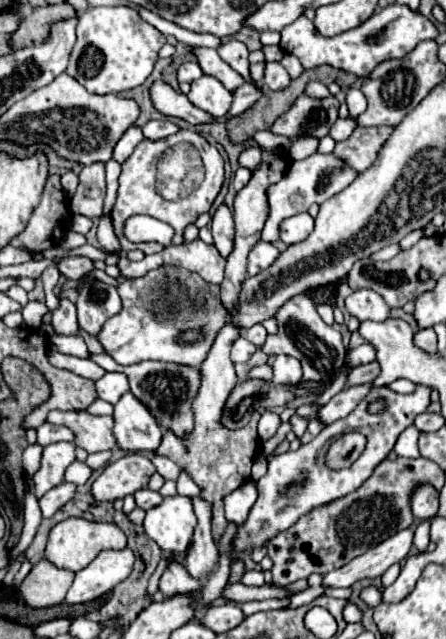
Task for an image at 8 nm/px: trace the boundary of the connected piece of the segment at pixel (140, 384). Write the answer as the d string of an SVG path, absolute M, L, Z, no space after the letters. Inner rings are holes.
M90 354L90 360L94 360L98 366L102 366L106 372L124 372L130 378L130 390L132 394L142 400L150 412L156 416L160 426L164 430L174 430L176 434L190 432L192 430L192 396L196 396L196 390L200 386L200 374L196 368L190 366L178 366L178 364L164 364L164 362L138 362L134 366L120 366L116 364L108 354ZM176 376L182 380L182 386L176 380Z

